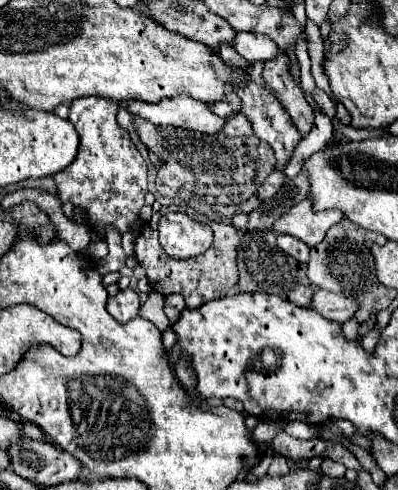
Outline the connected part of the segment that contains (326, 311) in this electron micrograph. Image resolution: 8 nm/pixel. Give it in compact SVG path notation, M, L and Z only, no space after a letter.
M329 290L315 292L311 308L317 310L319 314L323 314L325 318L339 322L339 324L345 324L347 320L351 320L355 316L355 312L359 310L355 298L347 298L343 294L333 294Z

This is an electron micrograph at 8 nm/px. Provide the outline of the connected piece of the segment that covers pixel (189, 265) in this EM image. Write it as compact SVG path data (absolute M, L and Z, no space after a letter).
M155 212L151 216L151 220L143 226L141 234L135 240L135 258L145 268L151 288L155 292L163 294L163 296L169 296L169 294L175 294L175 292L181 294L185 298L185 306L189 310L199 308L201 304L205 304L209 300L217 300L217 298L227 296L237 282L237 242L241 240L243 232L237 230L233 224L207 220L203 216L203 222L209 224L215 232L215 240L213 240L211 248L197 258L175 260L175 258L169 258L165 254L165 250L161 250L161 246L159 246L157 222L159 222L159 212Z

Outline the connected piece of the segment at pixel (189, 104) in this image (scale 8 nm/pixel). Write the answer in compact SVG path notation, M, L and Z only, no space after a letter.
M189 96L165 98L157 104L147 104L141 100L129 100L127 112L131 116L141 116L155 126L175 126L205 134L215 134L223 130L225 120L215 116L207 104L193 100Z

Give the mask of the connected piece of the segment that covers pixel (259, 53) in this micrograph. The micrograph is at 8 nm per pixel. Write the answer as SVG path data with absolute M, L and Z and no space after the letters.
M239 32L235 38L235 50L247 62L257 62L257 60L267 62L279 54L279 46L271 38L253 32Z

